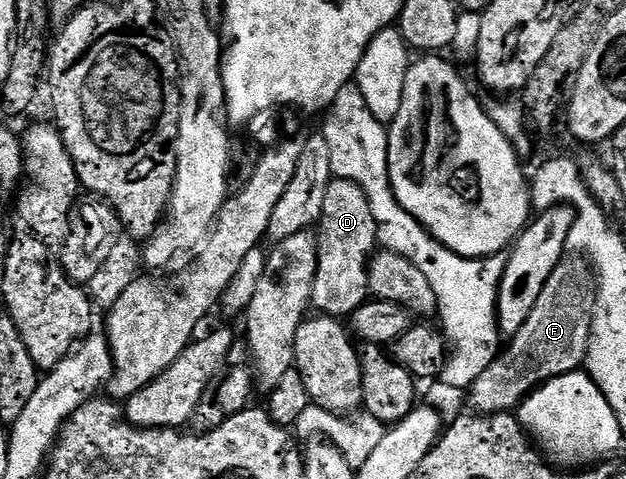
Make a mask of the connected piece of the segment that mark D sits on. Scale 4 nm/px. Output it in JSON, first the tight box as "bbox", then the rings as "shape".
{"bbox":[311,180,379,319],"shape":[[[331,180],[329,191],[325,193],[325,207],[317,226],[317,236],[319,239],[319,263],[315,282],[313,283],[311,305],[314,308],[319,308],[316,310],[320,314],[343,319],[354,313],[357,307],[361,307],[369,300],[367,270],[379,245],[379,228],[373,217],[373,207],[361,186],[352,181]]]}

